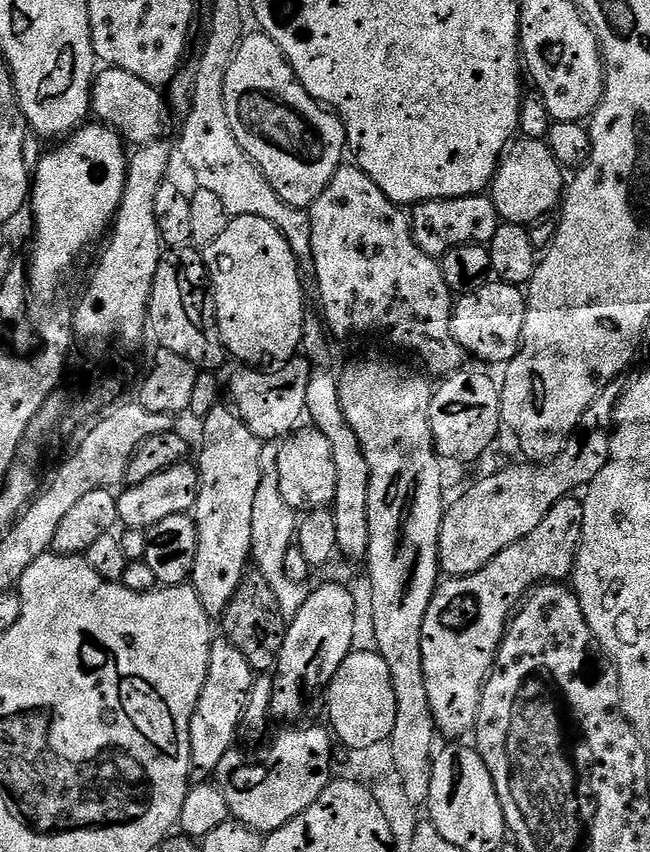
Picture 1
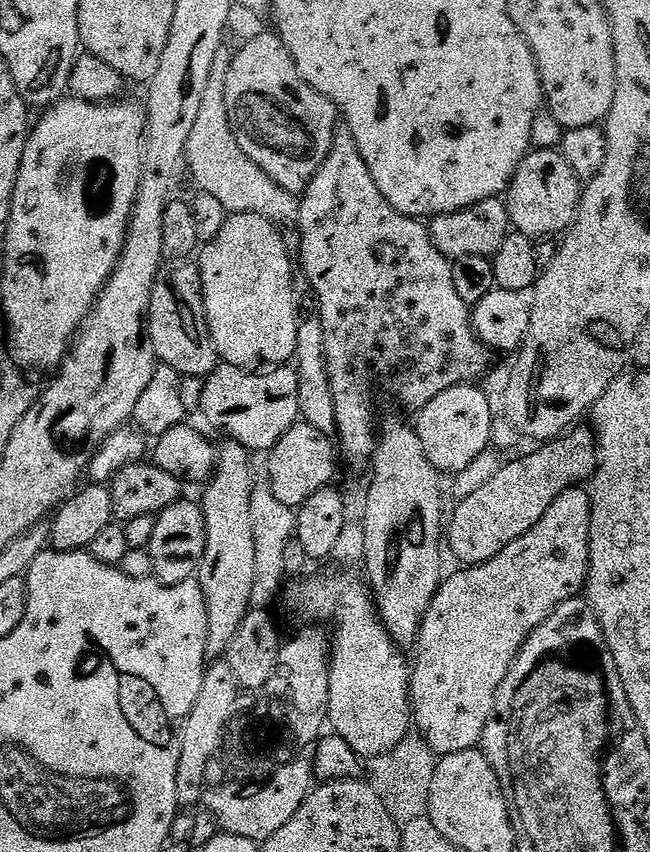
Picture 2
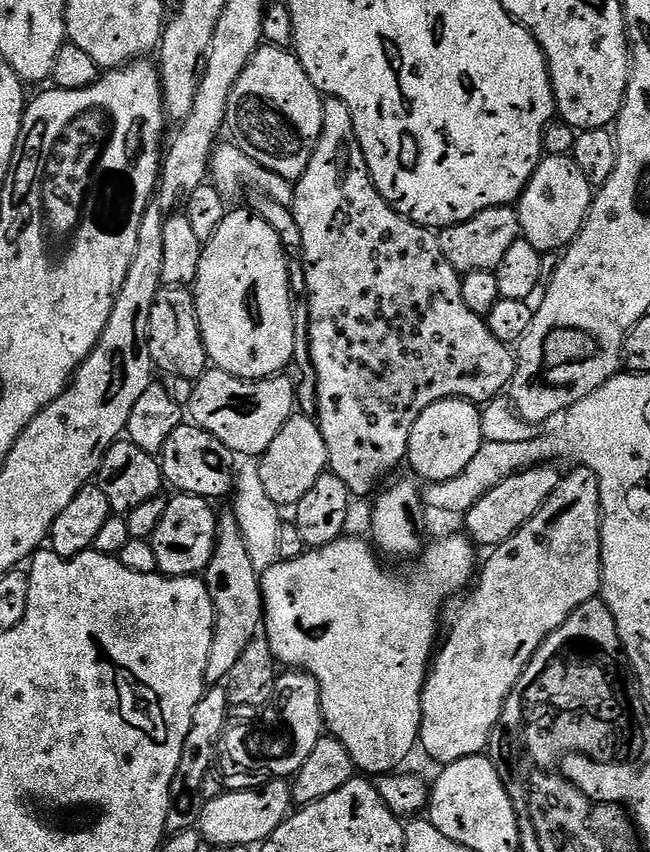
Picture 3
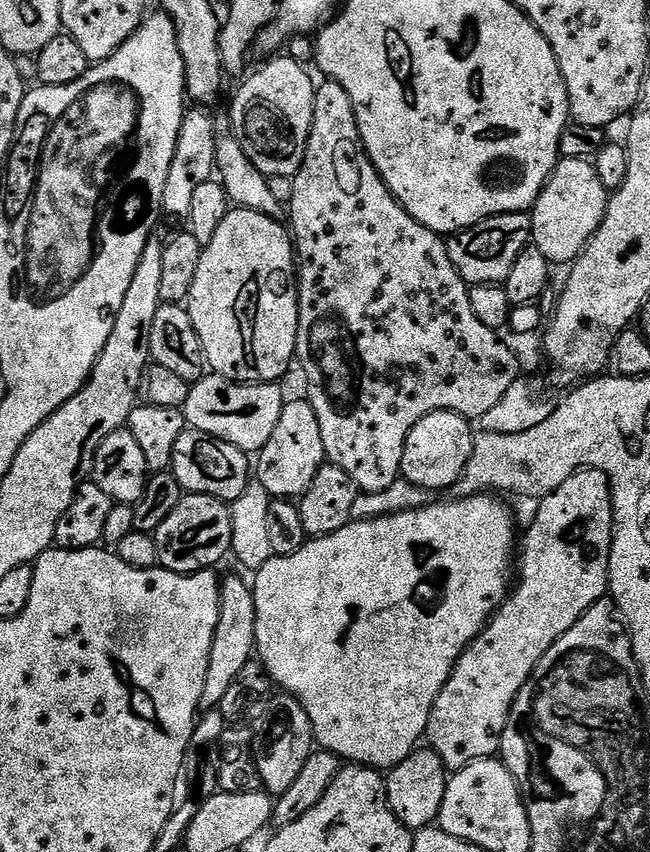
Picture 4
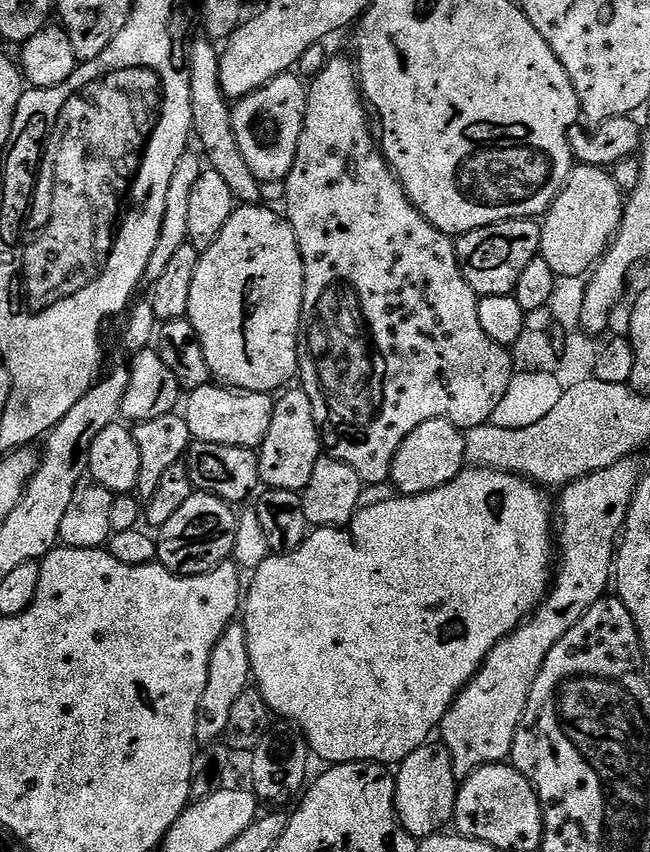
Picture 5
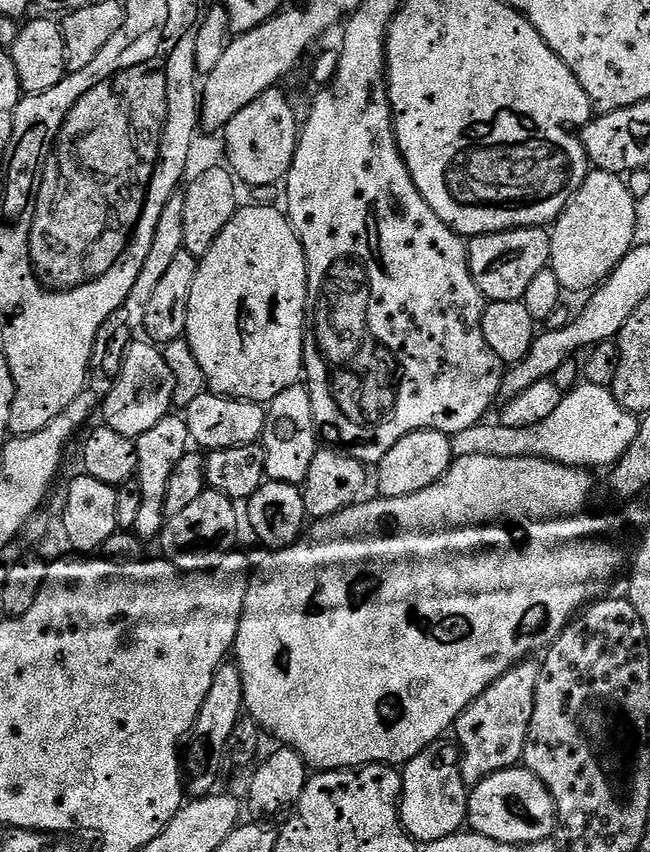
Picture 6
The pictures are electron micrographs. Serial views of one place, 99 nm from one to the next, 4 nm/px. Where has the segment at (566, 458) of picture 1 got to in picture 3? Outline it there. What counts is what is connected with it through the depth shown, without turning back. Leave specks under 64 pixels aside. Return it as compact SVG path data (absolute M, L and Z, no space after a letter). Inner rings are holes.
M528 466L523 472L516 472L478 498L478 502L474 502L462 520L468 527L466 532L473 545L485 544L485 549L491 550L509 540L518 529L526 526L526 522L530 522L530 518L534 518L534 514L538 514L538 510L558 486L561 475L561 469L556 469L556 466Z

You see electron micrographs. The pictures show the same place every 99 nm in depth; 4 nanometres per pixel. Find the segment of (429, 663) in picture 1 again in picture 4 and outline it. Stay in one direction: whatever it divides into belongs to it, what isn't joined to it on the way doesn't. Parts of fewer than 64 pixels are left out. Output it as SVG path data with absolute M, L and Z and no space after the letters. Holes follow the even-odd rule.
M583 467L570 478L559 481L535 505L536 517L528 529L523 529L518 544L518 575L504 605L492 615L488 625L478 638L460 656L446 682L442 694L430 710L430 722L426 733L430 748L440 756L449 773L462 770L475 760L495 757L500 750L500 739L508 725L514 702L532 676L540 659L594 606L605 599L608 590L608 563L612 545L612 486L608 475L597 468Z

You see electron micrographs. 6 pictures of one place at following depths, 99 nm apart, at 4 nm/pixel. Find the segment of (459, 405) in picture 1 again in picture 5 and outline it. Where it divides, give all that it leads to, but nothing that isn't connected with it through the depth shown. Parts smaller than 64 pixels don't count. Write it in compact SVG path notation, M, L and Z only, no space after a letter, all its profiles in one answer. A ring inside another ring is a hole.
M427 420L415 428L402 442L392 459L390 483L401 496L417 496L449 484L458 473L465 471L465 433L448 420Z

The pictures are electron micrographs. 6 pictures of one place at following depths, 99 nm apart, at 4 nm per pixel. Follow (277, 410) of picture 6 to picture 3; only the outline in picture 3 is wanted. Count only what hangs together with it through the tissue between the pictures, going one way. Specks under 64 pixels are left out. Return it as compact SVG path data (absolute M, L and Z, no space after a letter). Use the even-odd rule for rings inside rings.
M293 414L278 430L278 438L270 442L270 446L259 457L262 489L276 505L294 506L303 498L310 486L318 482L318 478L329 471L326 438L322 438L319 423L313 417Z

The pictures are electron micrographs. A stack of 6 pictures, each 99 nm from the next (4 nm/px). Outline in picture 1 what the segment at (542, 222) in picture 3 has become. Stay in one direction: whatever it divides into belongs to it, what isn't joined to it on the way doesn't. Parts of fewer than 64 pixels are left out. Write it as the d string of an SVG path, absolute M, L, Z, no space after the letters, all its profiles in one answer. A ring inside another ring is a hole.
M520 138L505 151L490 185L496 213L506 224L529 226L546 213L559 209L566 191L566 172L544 140Z

